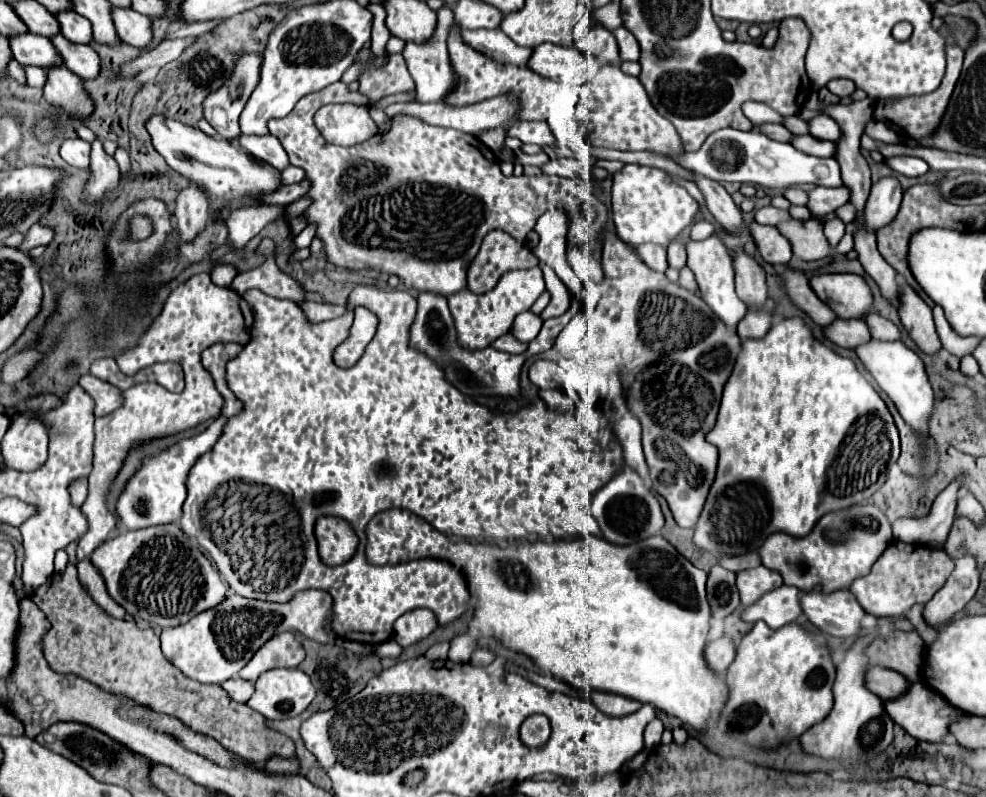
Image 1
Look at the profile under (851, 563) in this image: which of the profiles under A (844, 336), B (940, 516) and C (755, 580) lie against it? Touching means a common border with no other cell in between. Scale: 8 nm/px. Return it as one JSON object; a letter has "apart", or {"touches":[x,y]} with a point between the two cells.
{"A":"apart","B":{"touches":[892,531]},"C":{"touches":[774,570]}}

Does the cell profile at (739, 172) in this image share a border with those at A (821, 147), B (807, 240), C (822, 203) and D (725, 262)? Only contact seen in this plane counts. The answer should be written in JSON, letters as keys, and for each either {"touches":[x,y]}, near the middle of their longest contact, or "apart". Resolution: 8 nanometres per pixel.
{"A":{"touches":[809,154]},"B":"apart","C":{"touches":[827,186]},"D":"apart"}

